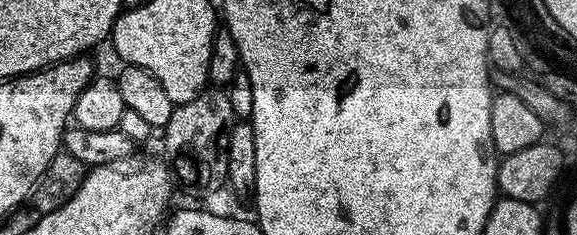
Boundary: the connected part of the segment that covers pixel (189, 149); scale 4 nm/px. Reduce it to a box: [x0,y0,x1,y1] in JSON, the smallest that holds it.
[163,87,235,195]

